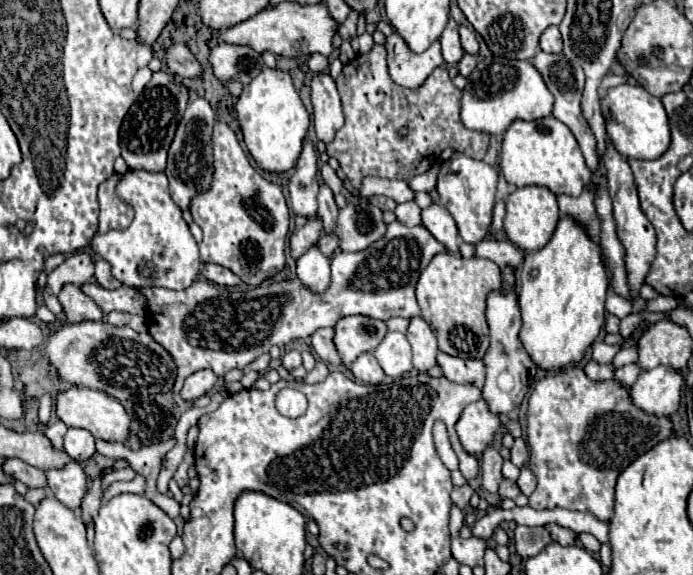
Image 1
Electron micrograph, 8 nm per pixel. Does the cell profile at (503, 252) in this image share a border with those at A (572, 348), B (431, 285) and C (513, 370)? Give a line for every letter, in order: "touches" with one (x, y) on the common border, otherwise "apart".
A: touches (521, 262)
B: touches (488, 259)
C: touches (509, 265)

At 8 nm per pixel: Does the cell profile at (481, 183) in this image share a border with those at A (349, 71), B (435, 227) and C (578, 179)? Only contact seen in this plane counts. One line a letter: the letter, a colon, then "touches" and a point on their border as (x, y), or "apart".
A: touches (469, 156)
B: touches (453, 219)
C: touches (499, 171)

